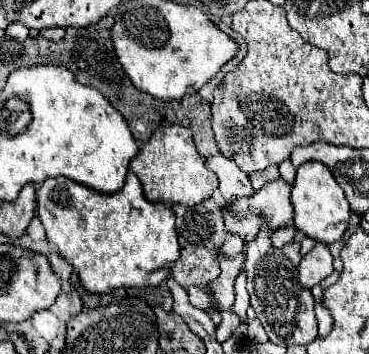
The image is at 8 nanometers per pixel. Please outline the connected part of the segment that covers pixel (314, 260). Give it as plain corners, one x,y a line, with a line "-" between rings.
317,242
317,246
303,256
299,270
299,284
305,290
311,290
315,284
319,284
323,278
327,278
333,272
333,258
325,244

